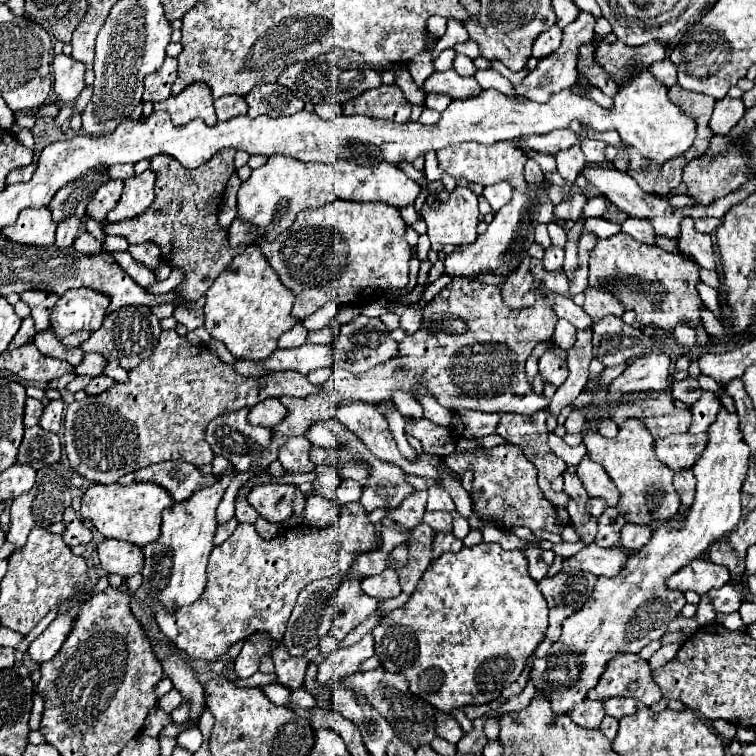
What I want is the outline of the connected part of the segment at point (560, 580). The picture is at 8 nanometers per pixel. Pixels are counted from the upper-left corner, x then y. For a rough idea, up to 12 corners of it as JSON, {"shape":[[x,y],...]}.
{"shape":[[572,570],[538,582],[548,602],[546,640],[590,598],[596,576]]}

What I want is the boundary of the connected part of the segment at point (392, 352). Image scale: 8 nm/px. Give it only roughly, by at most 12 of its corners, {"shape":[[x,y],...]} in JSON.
{"shape":[[358,316],[332,342],[336,366],[366,372],[400,356],[380,318]]}

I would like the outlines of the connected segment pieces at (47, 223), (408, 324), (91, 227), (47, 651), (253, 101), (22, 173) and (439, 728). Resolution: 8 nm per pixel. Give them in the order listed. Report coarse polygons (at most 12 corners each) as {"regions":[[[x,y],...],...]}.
{"regions":[[[48,208],[22,210],[4,238],[52,246],[56,224]],[[424,300],[406,304],[400,326],[412,334],[420,328]],[[86,218],[86,232],[104,246],[106,222]],[[60,614],[28,648],[32,662],[52,660],[76,616]],[[262,84],[246,94],[248,116],[288,116],[304,102],[286,86]],[[36,166],[16,168],[6,176],[6,184],[26,182]],[[436,712],[436,734],[456,744],[462,728],[454,716]]]}

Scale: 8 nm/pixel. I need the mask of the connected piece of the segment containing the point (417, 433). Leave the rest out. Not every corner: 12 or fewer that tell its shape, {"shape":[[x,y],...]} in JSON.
{"shape":[[408,418],[405,431],[434,456],[452,454],[454,428],[426,418]]}

